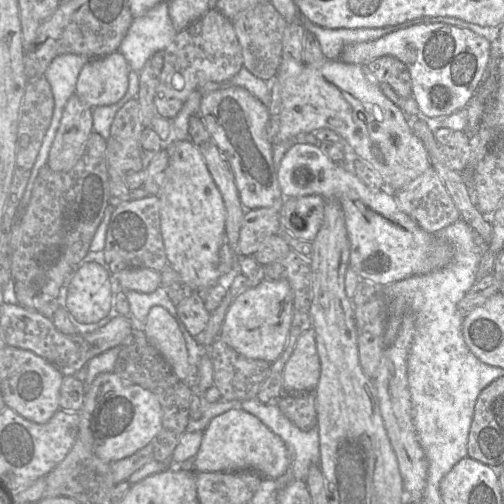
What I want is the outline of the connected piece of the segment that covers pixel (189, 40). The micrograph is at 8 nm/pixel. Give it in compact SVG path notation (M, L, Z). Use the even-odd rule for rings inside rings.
M210 8L199 20L179 31L163 51L164 64L154 104L159 116L172 120L193 91L206 83L229 82L243 67L241 46L229 19Z

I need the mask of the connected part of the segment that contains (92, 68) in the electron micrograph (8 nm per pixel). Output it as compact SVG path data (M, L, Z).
M118 51L89 60L79 73L75 94L90 108L115 104L128 89L129 72L130 67L125 57Z

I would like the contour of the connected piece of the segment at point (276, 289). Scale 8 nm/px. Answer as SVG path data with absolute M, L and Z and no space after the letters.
M264 279L257 286L240 293L230 304L219 337L228 346L250 359L273 363L283 352L287 343L293 316L293 293L286 280Z

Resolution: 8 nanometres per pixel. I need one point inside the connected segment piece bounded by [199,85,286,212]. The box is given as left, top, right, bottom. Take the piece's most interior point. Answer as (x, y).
(236, 120)

